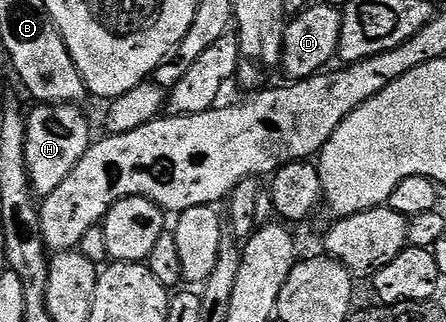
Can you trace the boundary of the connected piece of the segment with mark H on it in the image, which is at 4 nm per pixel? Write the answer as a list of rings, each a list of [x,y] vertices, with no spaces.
[[[46,102],[43,104],[33,105],[33,110],[30,109],[26,114],[28,127],[26,128],[26,164],[28,165],[28,180],[32,184],[32,193],[36,196],[46,196],[50,192],[54,192],[54,188],[58,188],[58,184],[62,184],[62,180],[66,180],[66,176],[70,176],[70,172],[74,172],[74,164],[78,164],[78,160],[82,160],[82,156],[88,151],[90,143],[93,141],[94,135],[88,131],[88,118],[80,111],[79,105],[71,102]]]

